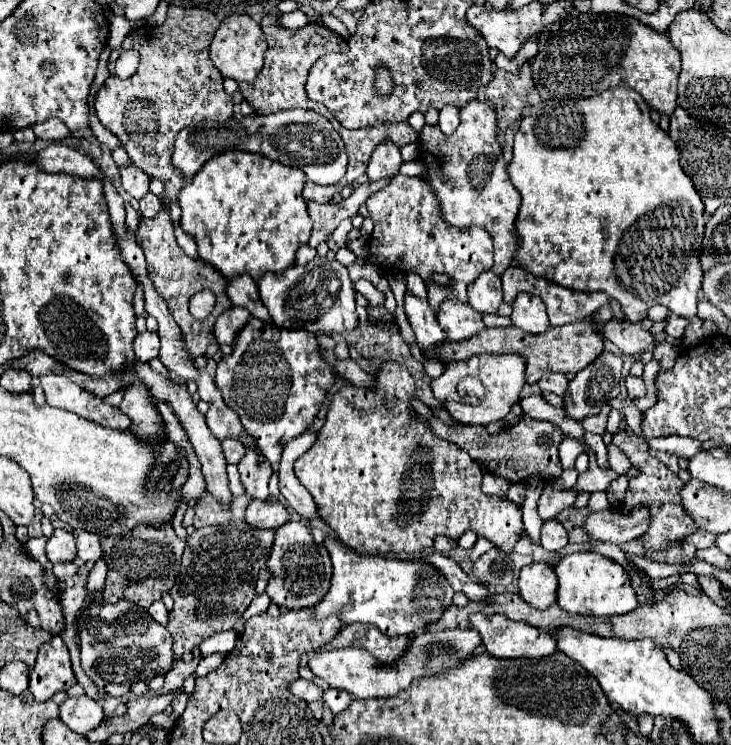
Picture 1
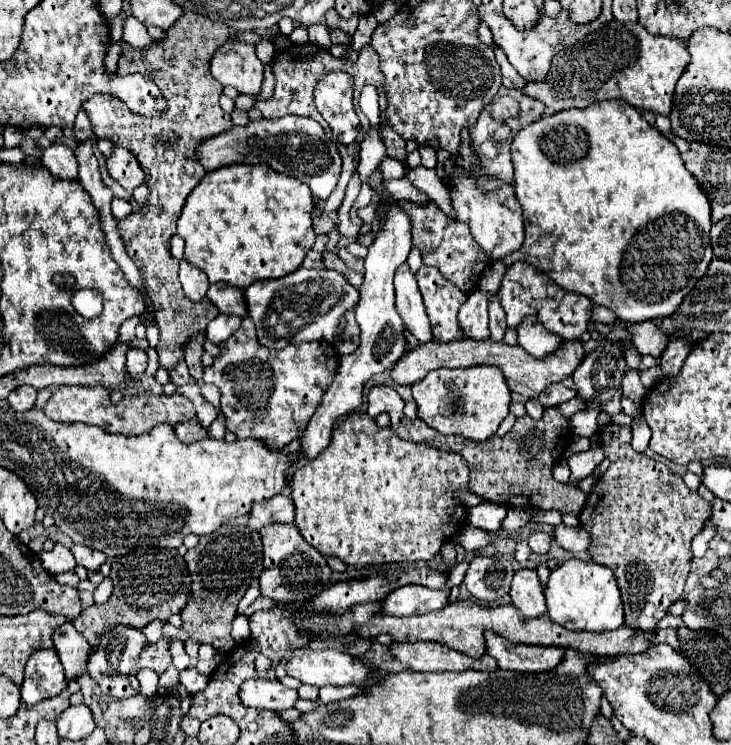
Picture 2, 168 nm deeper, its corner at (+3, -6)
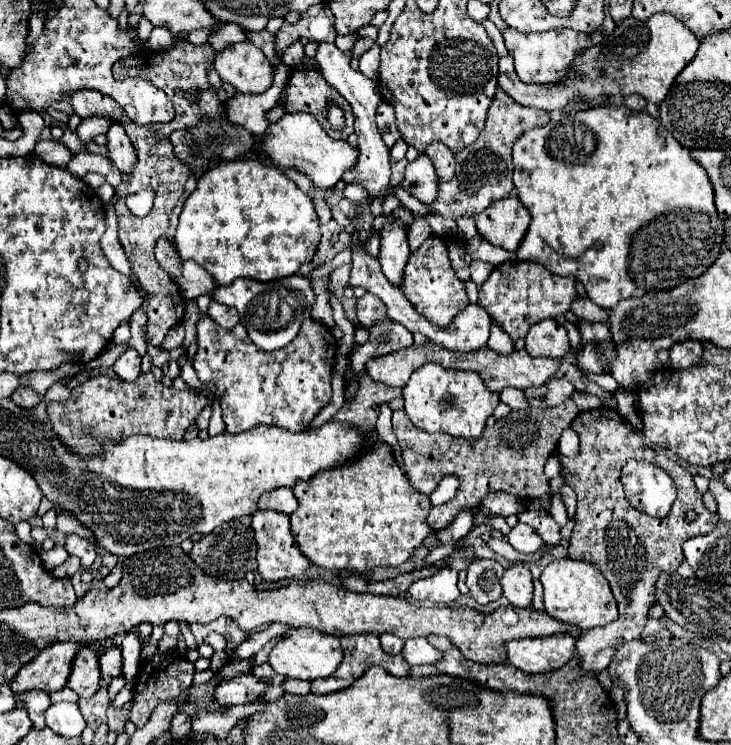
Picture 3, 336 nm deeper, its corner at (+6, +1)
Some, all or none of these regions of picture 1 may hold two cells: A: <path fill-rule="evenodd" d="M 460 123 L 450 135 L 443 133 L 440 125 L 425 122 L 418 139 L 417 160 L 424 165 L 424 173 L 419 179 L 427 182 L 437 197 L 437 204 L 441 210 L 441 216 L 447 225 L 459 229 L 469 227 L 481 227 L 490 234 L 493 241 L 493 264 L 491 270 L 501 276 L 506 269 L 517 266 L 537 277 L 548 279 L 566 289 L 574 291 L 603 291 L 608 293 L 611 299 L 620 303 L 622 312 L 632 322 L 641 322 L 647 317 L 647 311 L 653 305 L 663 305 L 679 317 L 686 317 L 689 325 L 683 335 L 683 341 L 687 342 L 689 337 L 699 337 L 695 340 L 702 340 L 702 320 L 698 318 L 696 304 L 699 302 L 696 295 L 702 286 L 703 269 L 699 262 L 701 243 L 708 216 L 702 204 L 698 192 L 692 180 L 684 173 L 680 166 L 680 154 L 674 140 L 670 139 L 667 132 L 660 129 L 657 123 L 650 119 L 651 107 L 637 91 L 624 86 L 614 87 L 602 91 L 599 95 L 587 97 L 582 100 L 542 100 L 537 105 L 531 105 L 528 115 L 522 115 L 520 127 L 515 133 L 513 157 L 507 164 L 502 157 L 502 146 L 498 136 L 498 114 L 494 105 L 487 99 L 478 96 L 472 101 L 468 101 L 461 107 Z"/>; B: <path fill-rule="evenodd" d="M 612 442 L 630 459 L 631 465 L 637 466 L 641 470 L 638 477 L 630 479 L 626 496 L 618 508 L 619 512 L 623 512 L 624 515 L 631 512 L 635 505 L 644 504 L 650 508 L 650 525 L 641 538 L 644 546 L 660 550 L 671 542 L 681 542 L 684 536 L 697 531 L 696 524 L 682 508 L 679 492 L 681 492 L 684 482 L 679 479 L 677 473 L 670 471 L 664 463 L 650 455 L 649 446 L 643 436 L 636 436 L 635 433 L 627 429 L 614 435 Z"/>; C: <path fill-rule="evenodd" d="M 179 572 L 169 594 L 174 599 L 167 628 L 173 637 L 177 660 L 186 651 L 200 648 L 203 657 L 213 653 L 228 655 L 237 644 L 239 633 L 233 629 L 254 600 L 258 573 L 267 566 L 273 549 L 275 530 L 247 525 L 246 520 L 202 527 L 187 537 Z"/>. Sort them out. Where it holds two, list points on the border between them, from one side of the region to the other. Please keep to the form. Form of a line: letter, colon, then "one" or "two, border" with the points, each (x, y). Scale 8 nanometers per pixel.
A: two, border (507, 164), (509, 180), (520, 195), (514, 222), (516, 247), (511, 265)
B: one
C: two, border (232, 628), (215, 632), (208, 636), (199, 645), (200, 647)

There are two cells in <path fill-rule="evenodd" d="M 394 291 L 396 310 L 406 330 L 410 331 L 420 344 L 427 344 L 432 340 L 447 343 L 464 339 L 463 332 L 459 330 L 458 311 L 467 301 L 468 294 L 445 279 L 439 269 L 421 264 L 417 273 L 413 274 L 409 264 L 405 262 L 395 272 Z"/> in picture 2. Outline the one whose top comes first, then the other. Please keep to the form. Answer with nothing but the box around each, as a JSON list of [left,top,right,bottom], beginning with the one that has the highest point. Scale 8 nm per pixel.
[[394,262,434,344],[414,264,468,343]]

